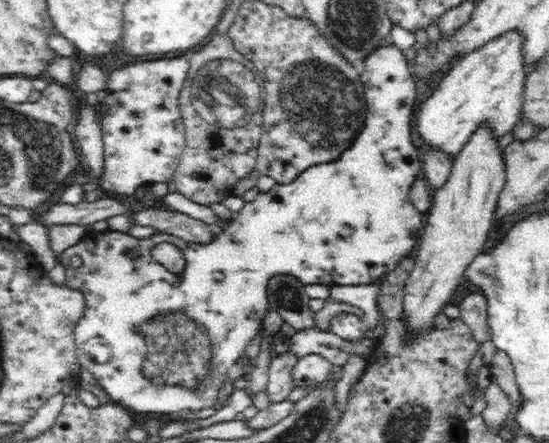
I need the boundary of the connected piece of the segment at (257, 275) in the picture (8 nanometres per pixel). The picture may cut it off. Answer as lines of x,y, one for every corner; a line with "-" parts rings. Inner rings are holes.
384,43
370,51
360,66
360,73
365,89
367,110
365,111
364,127
355,137
351,146
341,153
340,157
336,159
336,163
310,167
296,181
288,184
275,184
270,191
260,192
254,201
246,202
242,210
234,214
234,221
229,222
228,229
224,233
218,233
218,237
213,239
212,243
184,242
174,235
163,232
156,234
156,231
152,231
152,235
144,235
144,239
136,239
120,231
105,230
103,233
86,233
80,243
66,248
57,257
57,261
65,265
64,285
82,292
85,300
84,314
73,329
79,364
95,377
98,385
102,388
106,387
106,393
112,397
114,403
119,403
128,408
128,411
164,413
166,415
176,415
178,411
216,411
216,407
220,407
220,399
224,399
224,387
222,385
227,381
228,367
234,365
240,359
240,355
243,355
248,341
256,335
258,327
262,325
262,317
266,315
266,311
269,309
268,294
266,294
268,279
277,274
285,274
297,277
304,286
310,285
310,283
331,286
374,283
380,275
388,274
394,267
397,267
400,259
409,255
408,253
413,250
423,230
422,218
425,217
423,213
416,210
409,199
410,189
418,181
418,174
422,170
418,151
412,145
412,137
410,137
412,107
416,103
416,81
404,57
404,51
396,48
392,43
-
166,242
172,243
182,250
186,265
181,277
168,271
151,254
154,246
-
128,249
135,249
139,256
130,258
126,254
-
76,256
81,259
80,266
76,268
68,266
70,259
-
92,347
108,347
108,359
105,363
96,362
96,355
92,355

